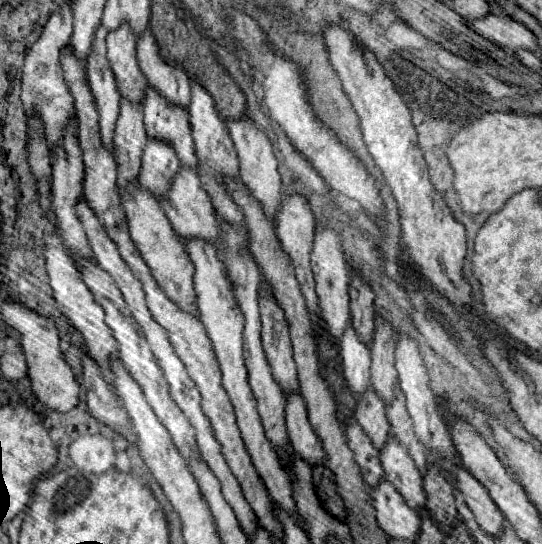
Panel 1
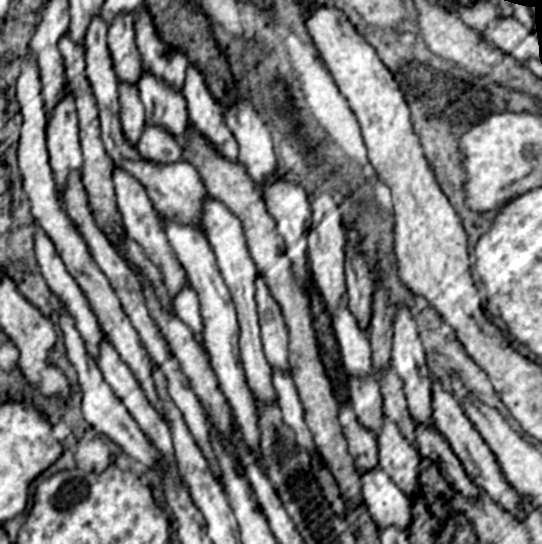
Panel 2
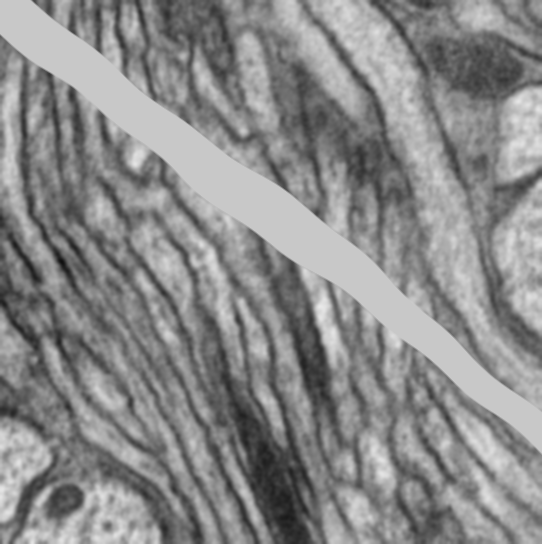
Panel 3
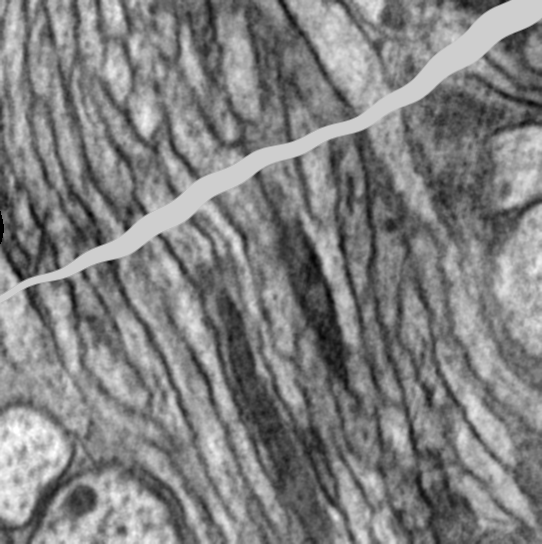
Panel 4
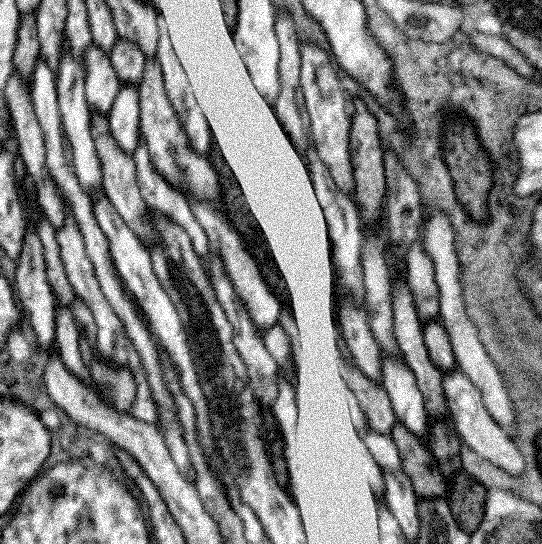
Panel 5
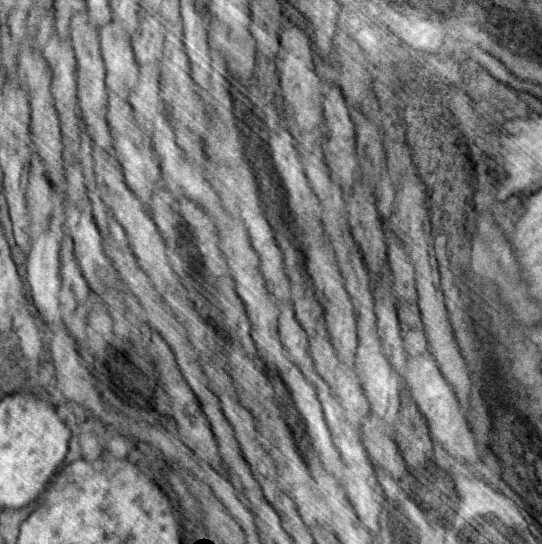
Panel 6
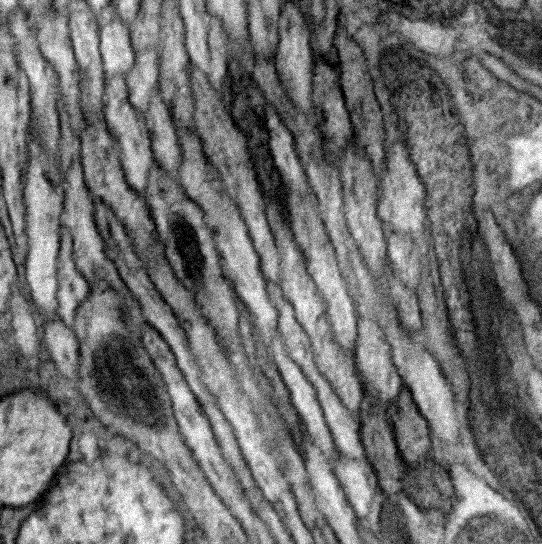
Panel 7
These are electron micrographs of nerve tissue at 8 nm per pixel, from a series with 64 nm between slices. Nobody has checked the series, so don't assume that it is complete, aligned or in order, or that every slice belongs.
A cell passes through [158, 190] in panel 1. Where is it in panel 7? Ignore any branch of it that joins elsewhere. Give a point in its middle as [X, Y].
[142, 78]

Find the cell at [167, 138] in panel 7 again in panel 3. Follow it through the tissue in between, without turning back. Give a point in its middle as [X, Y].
[213, 280]

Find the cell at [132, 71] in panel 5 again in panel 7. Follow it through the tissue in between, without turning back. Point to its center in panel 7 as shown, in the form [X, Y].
[145, 28]

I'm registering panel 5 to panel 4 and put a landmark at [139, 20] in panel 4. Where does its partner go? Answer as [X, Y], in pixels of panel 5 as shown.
[125, 40]

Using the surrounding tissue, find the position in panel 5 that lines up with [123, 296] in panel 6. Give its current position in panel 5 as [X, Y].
[107, 300]

